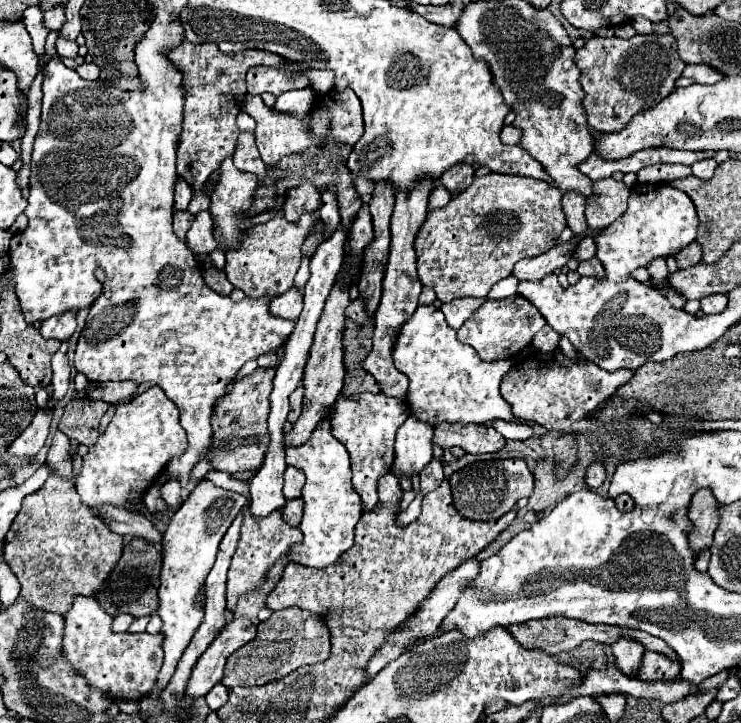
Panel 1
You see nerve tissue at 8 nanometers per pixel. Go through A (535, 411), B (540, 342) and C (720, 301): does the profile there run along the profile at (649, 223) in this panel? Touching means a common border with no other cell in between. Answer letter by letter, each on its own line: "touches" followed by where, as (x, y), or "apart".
A: touches (603, 368)
B: touches (553, 328)
C: touches (714, 313)

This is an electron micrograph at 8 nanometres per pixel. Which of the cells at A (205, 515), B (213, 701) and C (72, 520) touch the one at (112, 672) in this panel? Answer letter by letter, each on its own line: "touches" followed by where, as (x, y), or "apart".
A: touches (161, 664)
B: apart
C: touches (74, 597)

